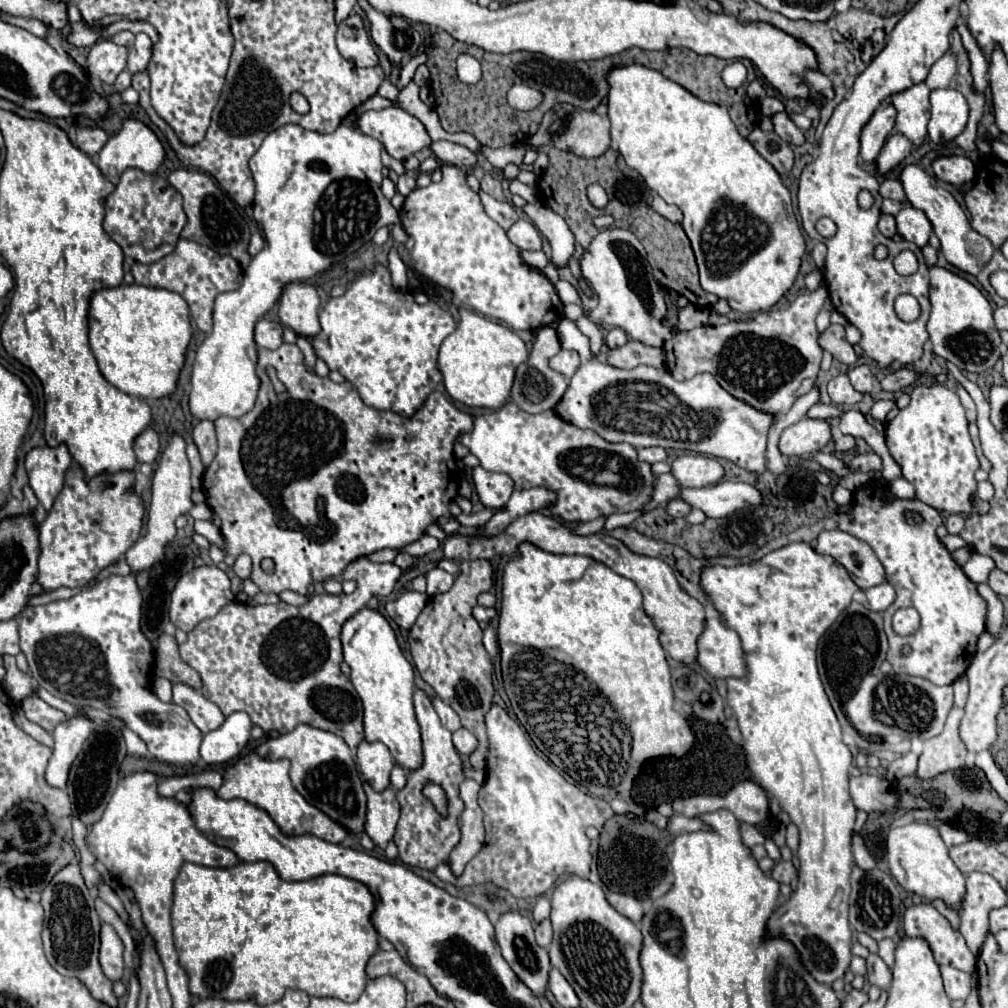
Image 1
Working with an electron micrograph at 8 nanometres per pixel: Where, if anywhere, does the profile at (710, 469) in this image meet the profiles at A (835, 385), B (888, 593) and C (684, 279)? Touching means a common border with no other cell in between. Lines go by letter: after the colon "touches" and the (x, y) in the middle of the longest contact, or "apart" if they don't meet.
A: apart
B: apart
C: apart

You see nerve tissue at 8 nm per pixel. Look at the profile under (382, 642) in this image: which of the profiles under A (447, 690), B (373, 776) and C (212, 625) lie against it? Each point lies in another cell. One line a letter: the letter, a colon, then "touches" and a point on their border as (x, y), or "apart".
A: touches (411, 662)
B: touches (385, 745)
C: touches (361, 705)

